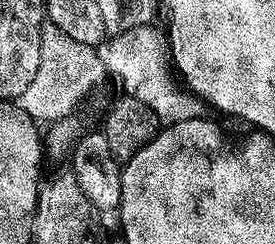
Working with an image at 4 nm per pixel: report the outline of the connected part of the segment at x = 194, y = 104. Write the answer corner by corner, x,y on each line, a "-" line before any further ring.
150,24
135,26
114,36
103,53
106,72
120,79
122,90
126,94
134,95
143,104
149,106
162,126
202,118
207,111
206,104
178,83
162,36
159,37
153,28
154,26

